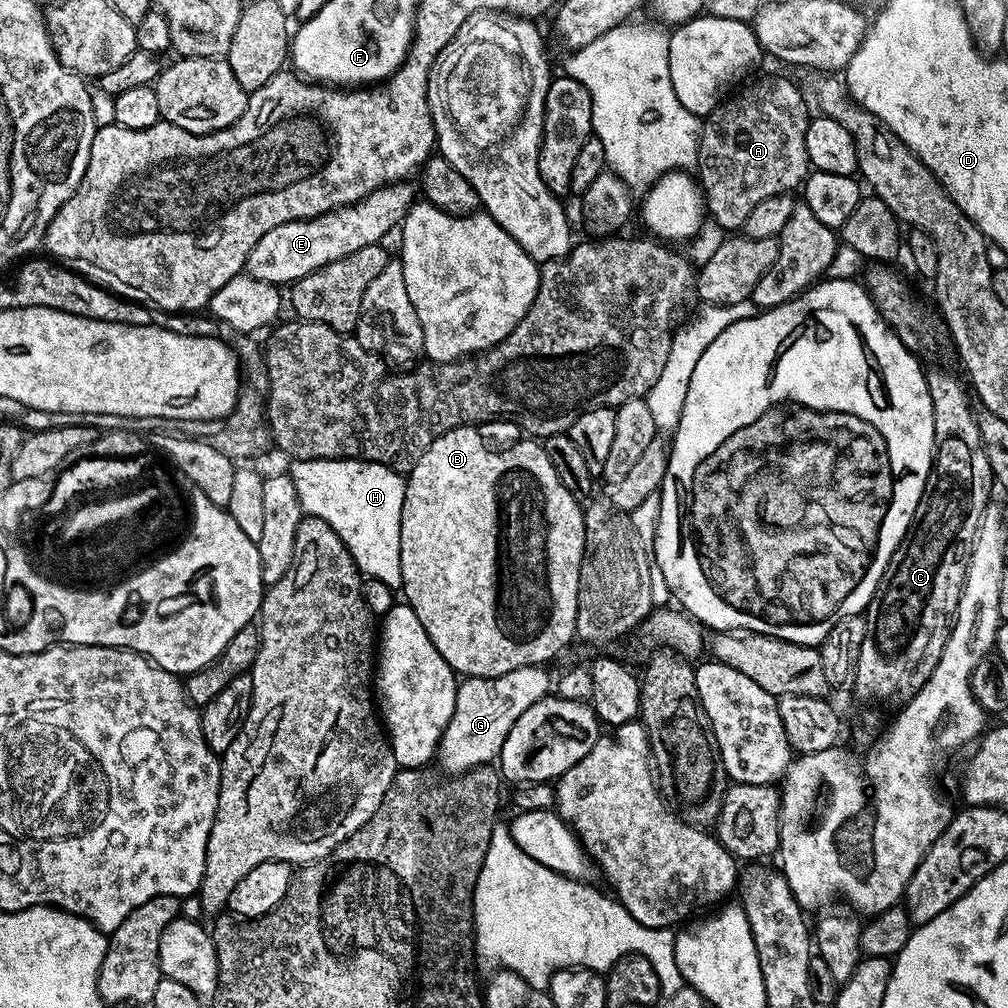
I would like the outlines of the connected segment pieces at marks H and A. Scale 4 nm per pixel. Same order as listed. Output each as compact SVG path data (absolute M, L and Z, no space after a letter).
M298 460L291 465L290 475L298 490L301 513L317 516L350 550L357 568L365 577L386 582L396 590L402 582L400 565L400 523L402 522L402 502L404 501L405 477L369 460Z
M784 76L755 80L745 83L739 90L721 100L710 115L703 117L700 129L698 183L704 194L706 212L711 223L728 234L743 229L746 218L750 218L750 210L754 210L758 202L766 202L766 198L774 198L774 194L791 193L799 189L810 171L806 154L810 109L800 93L799 83L795 79L787 80Z

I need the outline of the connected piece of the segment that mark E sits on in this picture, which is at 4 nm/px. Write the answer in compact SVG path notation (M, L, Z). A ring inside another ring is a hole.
M401 182L399 184L387 184L385 188L379 188L370 193L366 198L362 198L353 204L347 204L341 208L332 208L326 214L315 216L309 220L295 220L286 222L282 226L274 226L274 230L269 230L258 238L258 246L250 250L250 258L246 265L246 272L255 279L262 282L275 284L277 286L291 286L297 282L303 282L314 270L324 268L336 260L347 260L355 256L358 250L366 246L374 246L381 243L388 231L399 229L404 222L404 213L412 207L414 197L412 197L411 183Z

